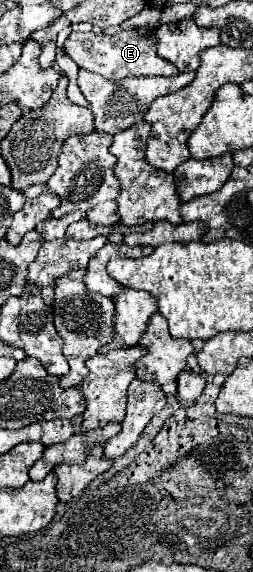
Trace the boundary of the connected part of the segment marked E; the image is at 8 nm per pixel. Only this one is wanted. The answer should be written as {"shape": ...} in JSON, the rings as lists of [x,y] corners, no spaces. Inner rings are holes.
{"shape":[[[129,29],[117,35],[95,35],[95,33],[71,33],[63,45],[67,55],[77,63],[77,67],[91,73],[99,73],[107,79],[123,77],[159,77],[175,75],[177,67],[157,55],[155,29]]]}

